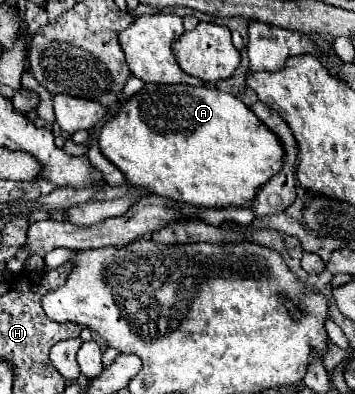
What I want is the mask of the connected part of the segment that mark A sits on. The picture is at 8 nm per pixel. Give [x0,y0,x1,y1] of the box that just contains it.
[98,85,284,207]

